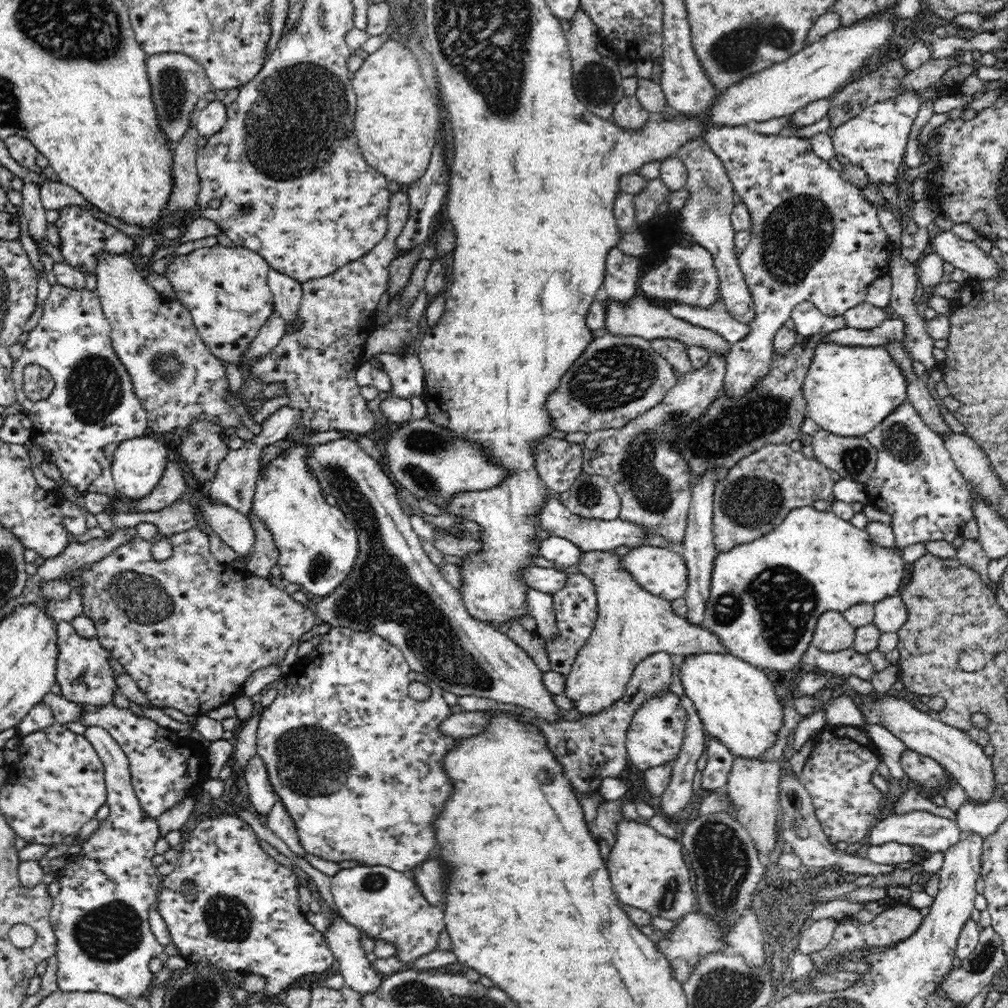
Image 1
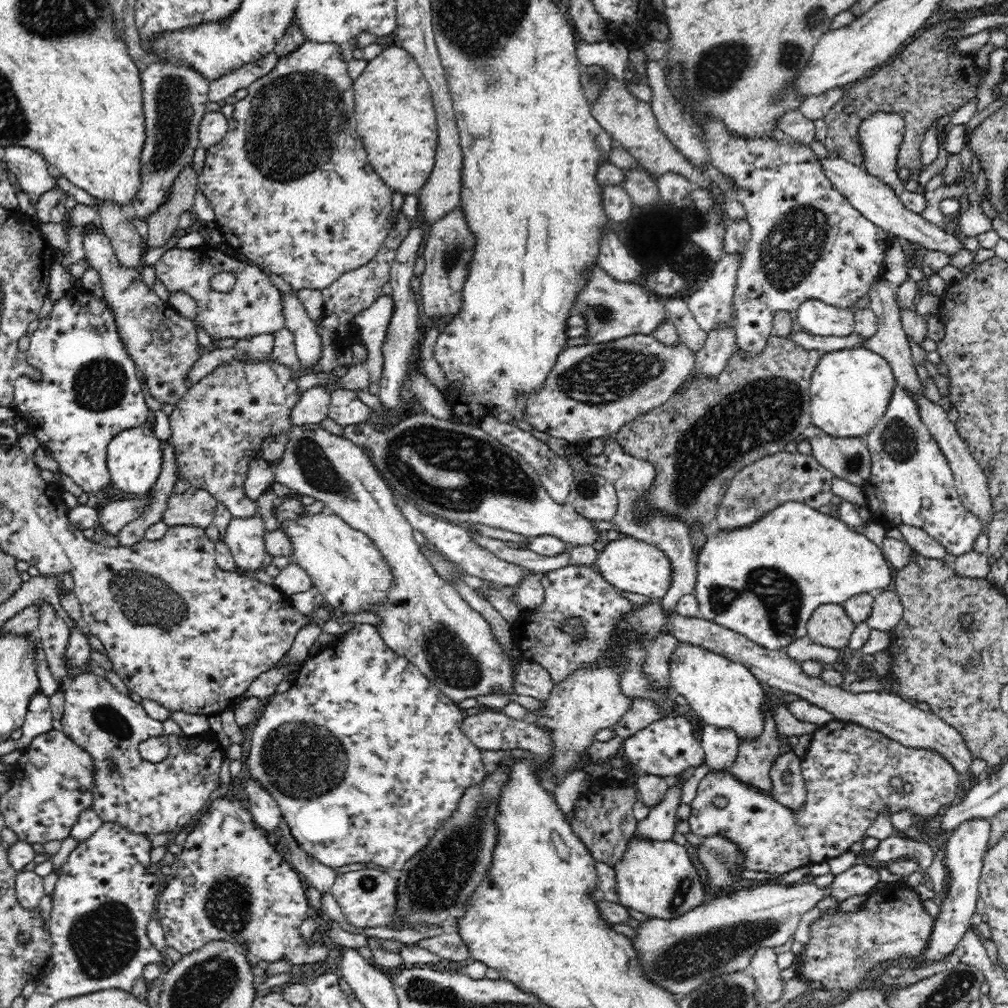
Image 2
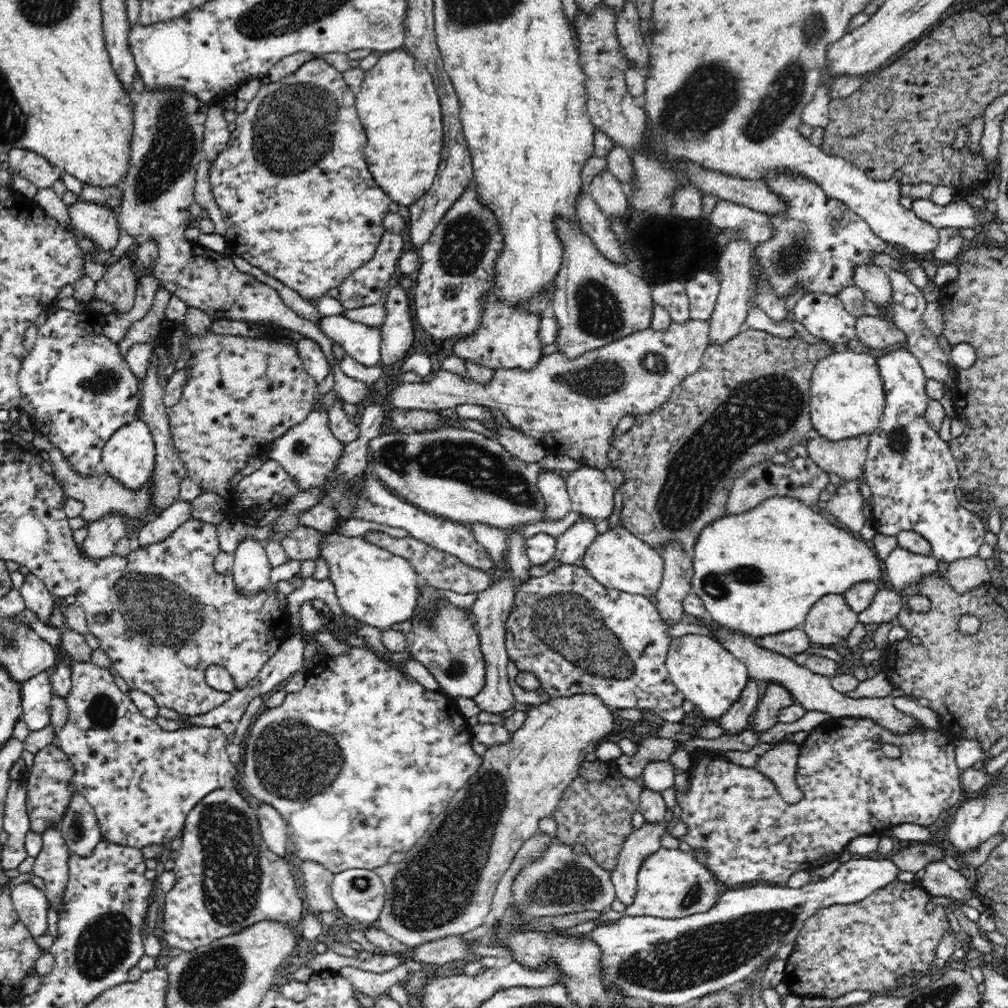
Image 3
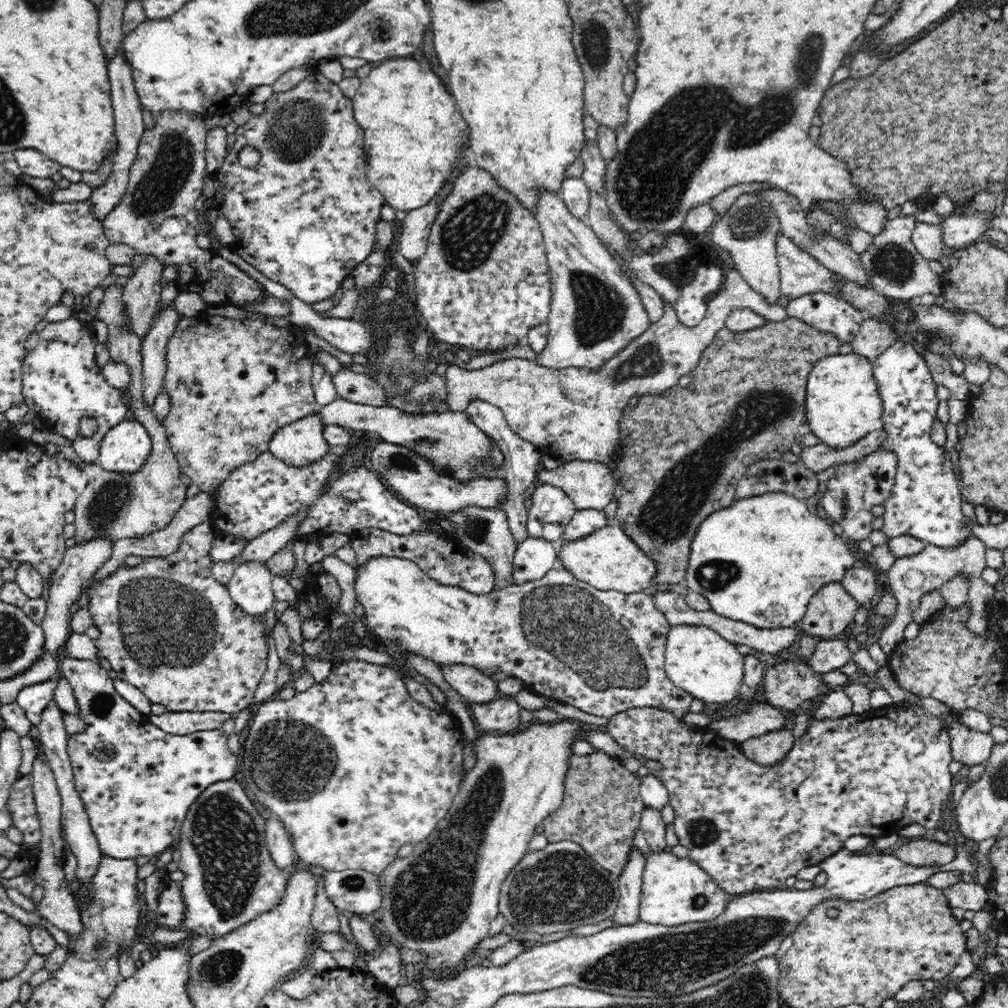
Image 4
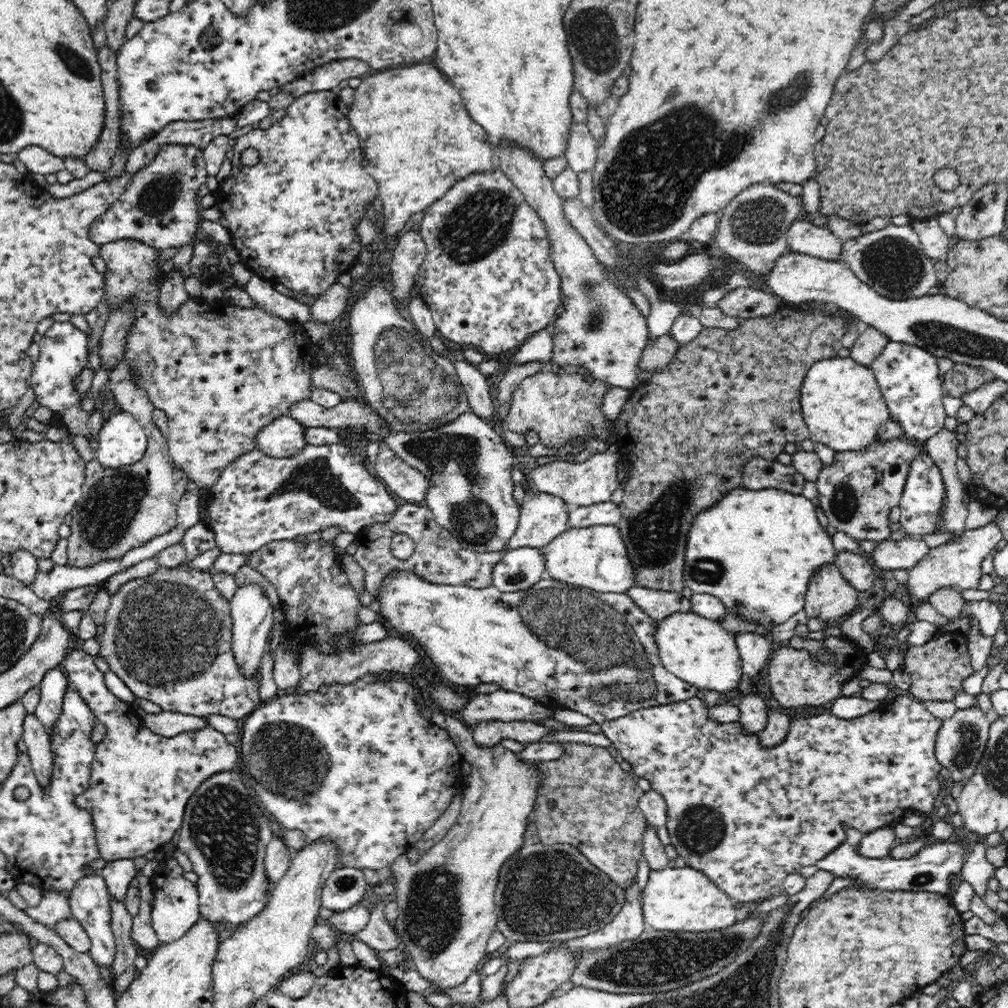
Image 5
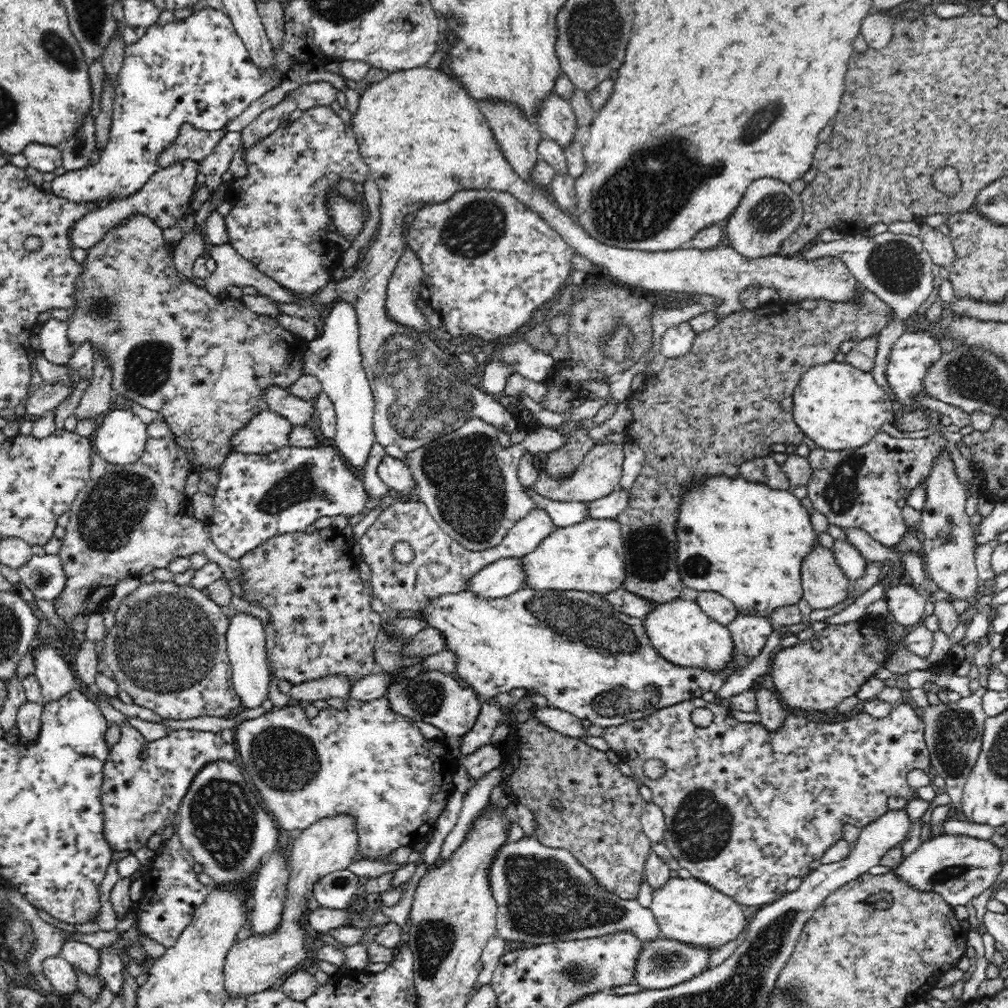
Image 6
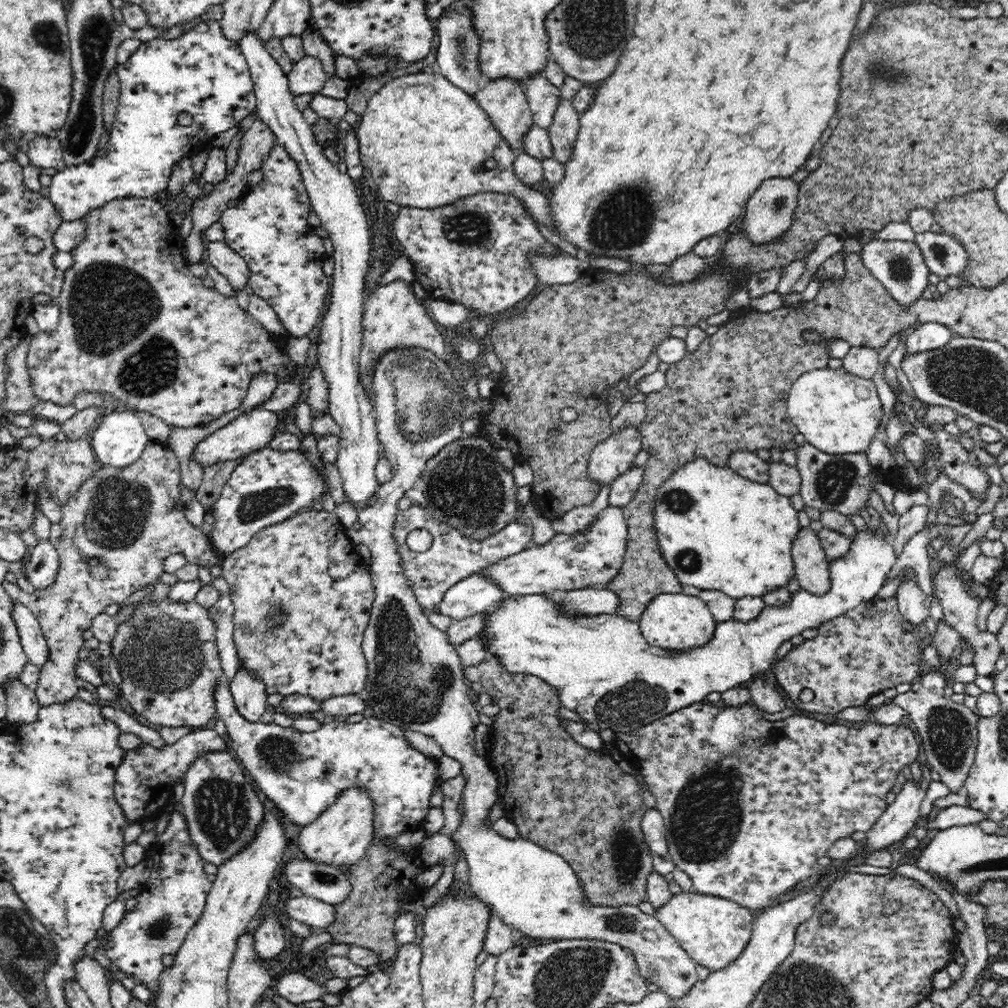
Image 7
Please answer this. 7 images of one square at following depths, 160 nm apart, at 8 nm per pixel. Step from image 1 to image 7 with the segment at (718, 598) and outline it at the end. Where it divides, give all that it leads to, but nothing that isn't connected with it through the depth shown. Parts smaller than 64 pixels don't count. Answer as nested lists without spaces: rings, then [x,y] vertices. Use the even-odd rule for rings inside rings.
[[[693,460],[678,468],[676,473],[670,476],[670,479],[658,488],[654,496],[654,531],[656,531],[657,544],[662,553],[662,558],[666,564],[674,571],[678,580],[684,585],[696,586],[701,590],[720,590],[725,592],[730,598],[738,599],[742,596],[762,596],[764,592],[770,592],[774,588],[786,586],[792,578],[795,577],[794,566],[792,566],[792,540],[798,534],[798,517],[796,510],[790,505],[790,500],[778,494],[768,484],[761,484],[750,481],[738,475],[730,467],[716,466],[709,460]]]

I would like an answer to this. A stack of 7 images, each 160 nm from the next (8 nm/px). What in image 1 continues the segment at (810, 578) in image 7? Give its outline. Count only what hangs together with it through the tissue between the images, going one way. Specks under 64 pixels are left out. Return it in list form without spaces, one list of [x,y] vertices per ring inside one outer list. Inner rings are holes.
[[[826,610],[816,622],[811,644],[826,652],[841,651],[852,646],[856,629],[842,612]]]

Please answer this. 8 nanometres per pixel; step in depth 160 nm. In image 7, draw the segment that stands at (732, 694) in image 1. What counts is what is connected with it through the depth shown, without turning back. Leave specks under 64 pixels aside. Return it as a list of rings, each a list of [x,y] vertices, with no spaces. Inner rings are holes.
[[[684,593],[661,594],[646,606],[638,624],[650,645],[666,650],[688,650],[710,642],[710,638],[714,636],[716,619],[699,596]]]

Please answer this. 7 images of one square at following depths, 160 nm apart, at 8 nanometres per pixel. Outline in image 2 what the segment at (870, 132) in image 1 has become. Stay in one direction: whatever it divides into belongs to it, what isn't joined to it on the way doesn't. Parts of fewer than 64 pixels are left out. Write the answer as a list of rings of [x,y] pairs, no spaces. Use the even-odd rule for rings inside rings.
[[[876,113],[862,121],[859,126],[859,141],[863,144],[861,147],[865,158],[864,169],[868,174],[877,176],[894,188],[898,198],[906,205],[908,210],[921,215],[927,205],[925,196],[922,193],[906,191],[906,188],[910,185],[905,185],[898,178],[896,172],[896,154],[898,154],[898,146],[902,142],[902,134],[904,134],[904,119],[894,113]]]

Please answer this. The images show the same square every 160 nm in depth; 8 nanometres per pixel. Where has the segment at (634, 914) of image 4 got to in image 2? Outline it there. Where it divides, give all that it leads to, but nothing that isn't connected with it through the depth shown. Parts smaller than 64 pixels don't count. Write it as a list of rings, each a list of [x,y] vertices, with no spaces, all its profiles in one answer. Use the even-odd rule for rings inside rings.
[[[678,781],[667,790],[662,802],[652,807],[644,819],[637,821],[634,836],[646,841],[672,841],[681,792],[681,788],[676,786]]]

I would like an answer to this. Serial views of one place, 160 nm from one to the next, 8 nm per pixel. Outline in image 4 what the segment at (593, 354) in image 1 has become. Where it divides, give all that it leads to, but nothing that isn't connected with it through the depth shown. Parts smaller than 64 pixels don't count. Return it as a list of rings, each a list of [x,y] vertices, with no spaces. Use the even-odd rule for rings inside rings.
[[[735,270],[725,272],[723,288],[708,301],[705,317],[695,326],[686,327],[678,321],[671,304],[665,304],[664,314],[658,322],[651,323],[646,332],[635,338],[624,350],[610,358],[599,371],[587,368],[568,367],[560,370],[538,365],[536,361],[513,357],[492,363],[481,369],[467,370],[458,365],[450,365],[445,372],[447,397],[446,405],[450,411],[465,411],[472,398],[485,400],[503,412],[505,420],[513,433],[538,448],[543,455],[561,458],[562,462],[599,460],[608,464],[608,456],[616,453],[619,425],[622,411],[628,400],[638,394],[662,394],[664,390],[672,388],[680,376],[686,376],[698,366],[698,358],[702,356],[704,348],[712,342],[719,330],[725,327],[726,319],[731,312],[750,309],[766,320],[781,321],[788,317],[786,309],[780,302],[768,302],[762,293],[752,288]],[[341,368],[332,375],[332,382],[339,398],[360,405],[385,406],[386,393],[382,393],[384,389],[366,373]]]

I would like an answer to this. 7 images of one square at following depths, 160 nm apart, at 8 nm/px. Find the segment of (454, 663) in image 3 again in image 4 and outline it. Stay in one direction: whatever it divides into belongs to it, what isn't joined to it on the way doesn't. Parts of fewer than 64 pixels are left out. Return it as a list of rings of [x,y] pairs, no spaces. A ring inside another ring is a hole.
[[[450,665],[441,667],[446,682],[458,692],[463,702],[470,705],[481,705],[503,699],[496,680],[486,677],[474,667],[464,665]]]

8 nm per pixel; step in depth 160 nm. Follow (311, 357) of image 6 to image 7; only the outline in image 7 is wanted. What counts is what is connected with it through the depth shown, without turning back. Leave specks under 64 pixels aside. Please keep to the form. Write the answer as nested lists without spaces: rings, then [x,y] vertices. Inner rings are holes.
[[[255,33],[247,34],[239,40],[242,54],[247,61],[251,79],[256,97],[255,114],[265,125],[268,125],[275,134],[277,144],[284,147],[286,152],[298,165],[302,182],[306,187],[311,209],[316,212],[321,220],[321,226],[328,232],[329,239],[333,242],[332,258],[334,268],[332,274],[332,288],[330,288],[330,302],[328,302],[328,311],[324,314],[322,326],[320,326],[320,339],[318,342],[317,364],[325,374],[327,385],[329,386],[329,404],[328,413],[332,419],[340,426],[340,451],[338,451],[337,468],[342,477],[342,487],[345,500],[350,501],[356,510],[370,505],[368,501],[376,496],[380,484],[377,482],[375,466],[380,459],[381,443],[377,438],[377,429],[375,426],[375,416],[373,405],[366,399],[364,387],[360,383],[360,371],[358,371],[358,360],[360,356],[360,346],[362,346],[362,308],[364,308],[364,289],[365,278],[370,268],[370,230],[368,229],[368,220],[364,213],[364,197],[361,195],[357,186],[342,168],[333,164],[326,154],[313,133],[313,127],[306,122],[303,111],[301,111],[294,102],[294,95],[289,89],[288,77],[276,63],[276,60],[268,54],[266,47],[260,43],[260,39]]]

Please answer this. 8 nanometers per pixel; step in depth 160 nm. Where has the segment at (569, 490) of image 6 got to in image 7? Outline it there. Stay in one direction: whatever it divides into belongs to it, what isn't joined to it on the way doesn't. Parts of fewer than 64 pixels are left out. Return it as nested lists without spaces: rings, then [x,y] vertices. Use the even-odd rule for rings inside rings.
[[[627,425],[600,442],[592,450],[588,475],[598,485],[611,483],[633,466],[635,456],[643,449],[642,433],[639,427]]]

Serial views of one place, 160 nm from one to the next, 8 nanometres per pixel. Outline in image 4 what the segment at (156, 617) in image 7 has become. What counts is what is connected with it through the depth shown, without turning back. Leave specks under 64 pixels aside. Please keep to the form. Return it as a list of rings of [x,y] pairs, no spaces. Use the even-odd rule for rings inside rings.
[[[210,520],[194,525],[189,531],[186,531],[182,537],[182,546],[176,554],[168,558],[146,558],[140,566],[133,568],[122,565],[113,575],[100,581],[89,592],[90,604],[88,610],[93,617],[93,624],[101,632],[95,640],[98,654],[111,664],[112,670],[116,672],[117,677],[133,684],[152,704],[160,704],[166,710],[172,712],[224,712],[230,716],[236,716],[252,706],[254,694],[260,684],[260,680],[266,672],[266,656],[268,656],[268,646],[264,639],[264,617],[250,617],[242,613],[242,609],[234,603],[229,590],[220,585],[214,578],[211,571],[212,562],[210,559],[210,550],[212,542],[218,535]]]

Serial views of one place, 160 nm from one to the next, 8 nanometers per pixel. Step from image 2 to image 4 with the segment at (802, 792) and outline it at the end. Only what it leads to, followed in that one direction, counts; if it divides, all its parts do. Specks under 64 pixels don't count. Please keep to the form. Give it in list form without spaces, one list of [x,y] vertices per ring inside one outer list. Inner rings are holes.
[[[782,726],[761,737],[745,740],[739,745],[750,760],[762,766],[768,766],[768,764],[776,764],[784,758],[784,754],[792,748],[794,738],[793,730]]]

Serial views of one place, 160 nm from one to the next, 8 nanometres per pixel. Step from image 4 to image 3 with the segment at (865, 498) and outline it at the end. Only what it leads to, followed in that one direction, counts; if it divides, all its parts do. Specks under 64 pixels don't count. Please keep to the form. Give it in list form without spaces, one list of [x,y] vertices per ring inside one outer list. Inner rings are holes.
[[[862,471],[861,478],[854,481],[843,481],[828,500],[826,507],[829,514],[837,518],[839,526],[856,536],[867,520],[862,511],[864,498],[861,494],[861,486],[868,484],[868,481],[866,481],[866,471]]]

